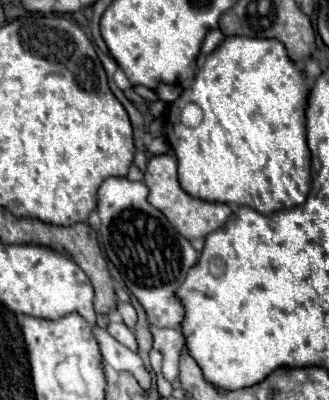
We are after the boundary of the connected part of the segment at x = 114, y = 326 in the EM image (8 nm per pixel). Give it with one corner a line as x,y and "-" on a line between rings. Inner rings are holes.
111,320
107,326
107,332
111,336
115,336
121,344
125,344
131,350
137,350
137,342
135,342
135,334
121,322
121,320

